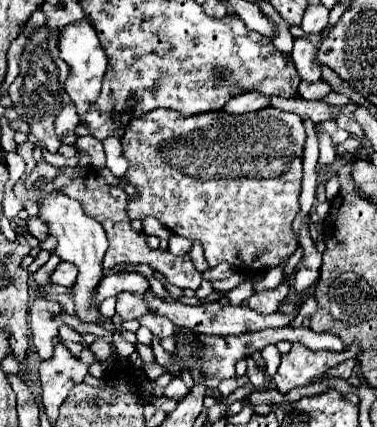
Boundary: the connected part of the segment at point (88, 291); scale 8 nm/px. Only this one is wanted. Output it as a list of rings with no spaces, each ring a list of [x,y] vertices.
[[[52,193],[52,195],[42,195],[40,205],[40,219],[44,219],[48,223],[48,231],[52,237],[56,237],[56,249],[54,253],[62,259],[62,261],[70,261],[78,267],[78,277],[76,283],[70,287],[70,295],[74,301],[74,311],[76,317],[80,319],[80,323],[108,323],[110,319],[102,317],[98,311],[98,305],[92,301],[96,287],[102,281],[102,257],[108,249],[108,239],[104,229],[100,227],[100,223],[96,219],[90,219],[88,215],[84,215],[80,203],[76,203],[70,197],[64,197],[60,193]]]

